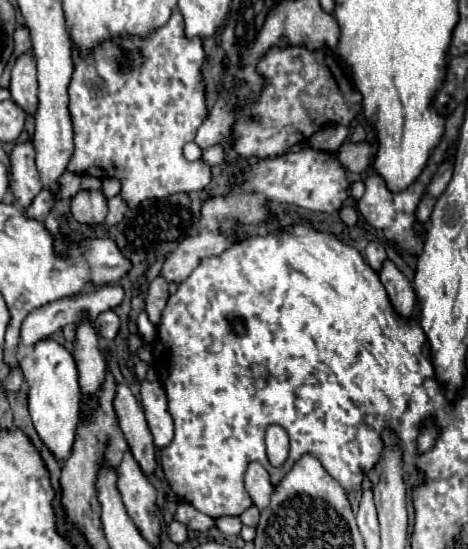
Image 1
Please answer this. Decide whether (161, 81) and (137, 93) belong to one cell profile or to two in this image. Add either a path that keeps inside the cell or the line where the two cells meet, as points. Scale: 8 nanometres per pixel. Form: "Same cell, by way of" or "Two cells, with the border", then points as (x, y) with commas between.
Same cell, by way of (159, 88)

